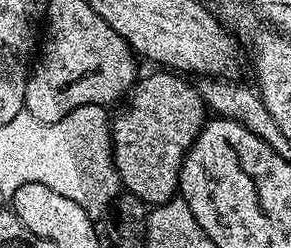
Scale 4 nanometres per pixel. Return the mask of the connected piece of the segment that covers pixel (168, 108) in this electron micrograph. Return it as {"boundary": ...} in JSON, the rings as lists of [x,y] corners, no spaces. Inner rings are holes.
{"boundary":[[[167,69],[153,72],[137,78],[126,96],[128,108],[110,119],[112,157],[120,186],[147,205],[165,203],[177,194],[184,155],[206,122],[204,99],[183,74]]]}

